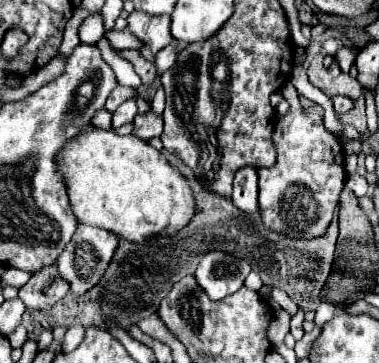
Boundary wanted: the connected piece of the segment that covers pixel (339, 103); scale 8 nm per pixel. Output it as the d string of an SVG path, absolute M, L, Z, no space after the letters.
M338 95L338 97L332 97L332 103L334 103L336 113L348 113L350 109L354 109L354 101L350 97Z

